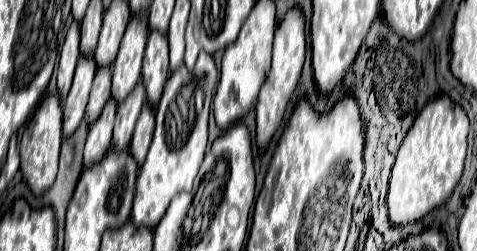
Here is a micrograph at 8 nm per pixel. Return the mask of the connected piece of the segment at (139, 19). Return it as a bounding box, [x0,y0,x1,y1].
[113,16,147,104]

